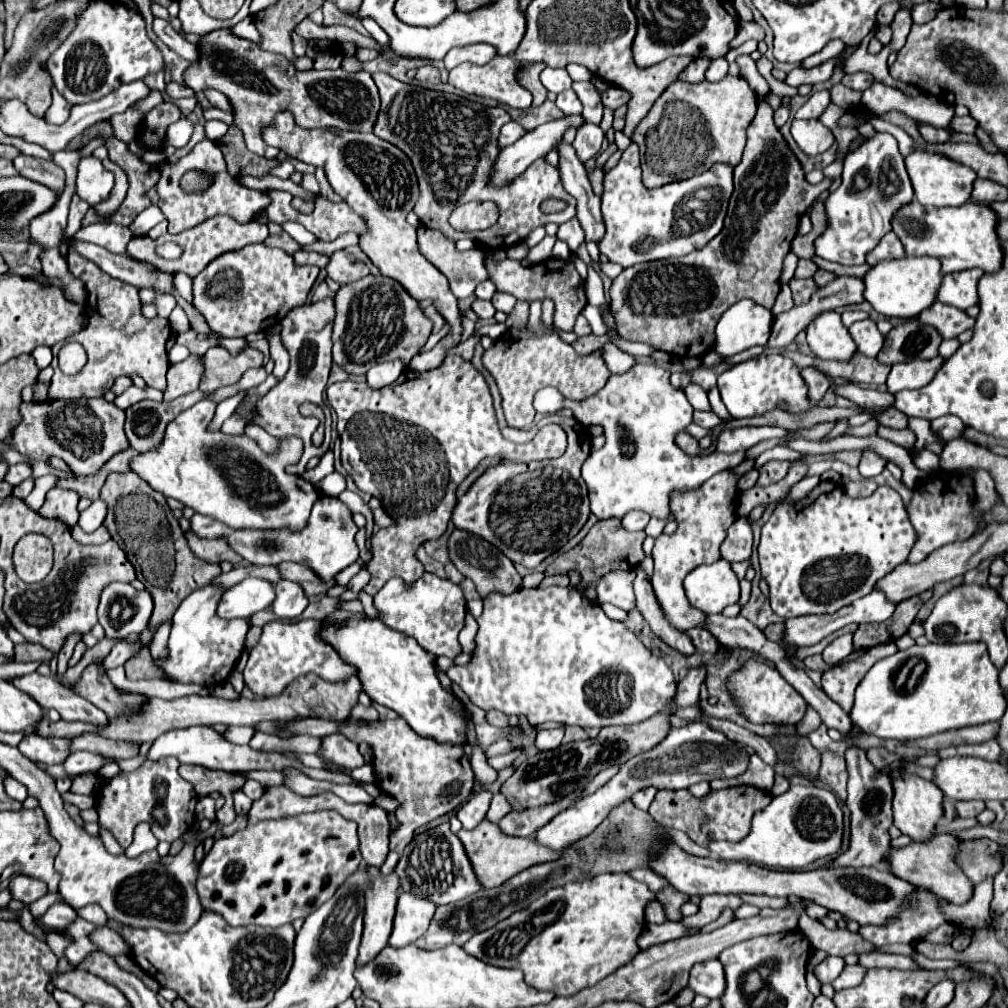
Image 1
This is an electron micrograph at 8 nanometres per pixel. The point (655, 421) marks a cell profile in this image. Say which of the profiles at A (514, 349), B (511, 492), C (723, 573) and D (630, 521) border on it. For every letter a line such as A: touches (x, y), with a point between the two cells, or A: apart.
A: touches (593, 394)
B: touches (585, 482)
C: apart
D: touches (637, 510)

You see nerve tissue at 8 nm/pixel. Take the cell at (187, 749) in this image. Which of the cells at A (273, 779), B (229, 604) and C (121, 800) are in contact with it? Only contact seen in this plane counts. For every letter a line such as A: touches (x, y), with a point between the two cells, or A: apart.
A: touches (259, 769)
B: apart
C: touches (165, 757)

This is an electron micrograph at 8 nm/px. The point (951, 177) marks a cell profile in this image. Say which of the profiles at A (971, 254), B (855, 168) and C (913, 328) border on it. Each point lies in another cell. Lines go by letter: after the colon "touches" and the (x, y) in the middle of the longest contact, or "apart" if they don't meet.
A: touches (938, 206)
B: touches (909, 178)
C: apart

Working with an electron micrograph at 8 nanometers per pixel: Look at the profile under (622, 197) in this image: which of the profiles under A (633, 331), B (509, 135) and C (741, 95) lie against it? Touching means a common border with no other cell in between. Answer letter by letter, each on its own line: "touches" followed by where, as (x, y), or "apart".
A: touches (700, 247)
B: apart
C: touches (675, 180)

